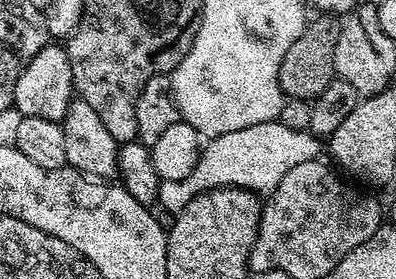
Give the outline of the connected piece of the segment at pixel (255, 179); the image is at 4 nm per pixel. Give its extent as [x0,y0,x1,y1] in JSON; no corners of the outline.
[157,120,319,214]

